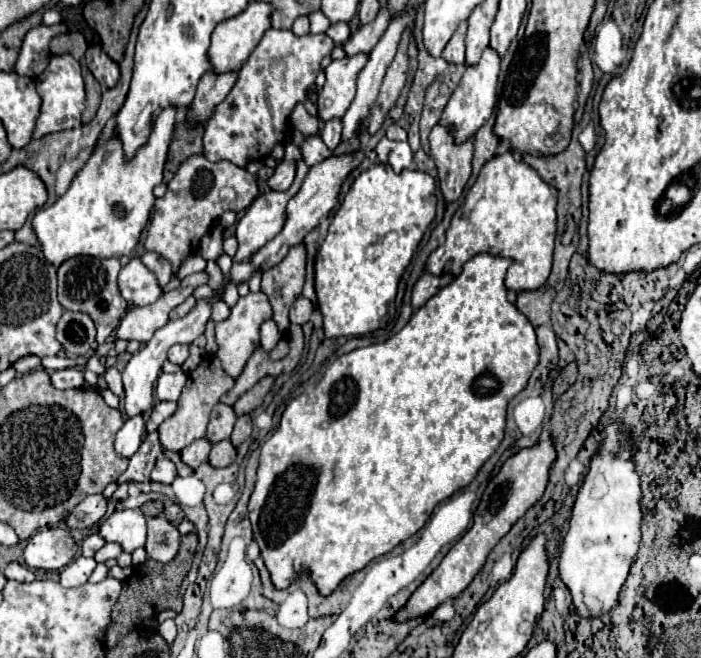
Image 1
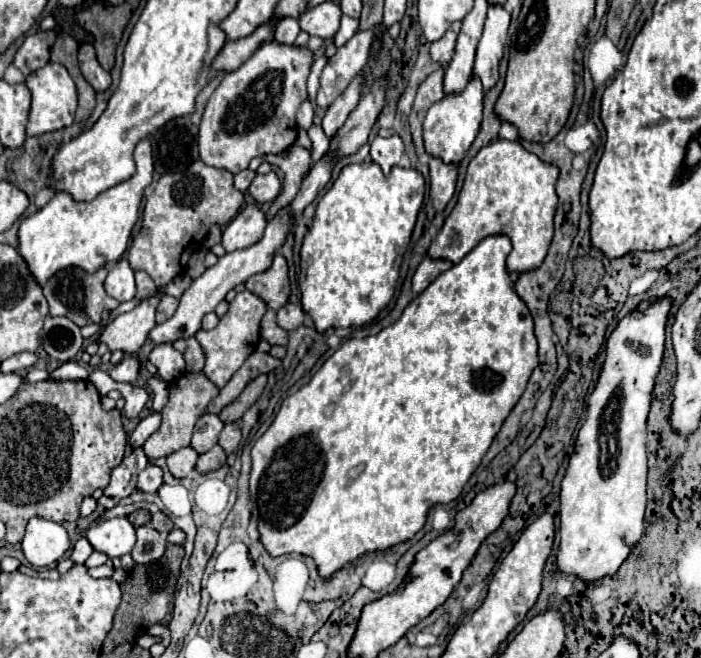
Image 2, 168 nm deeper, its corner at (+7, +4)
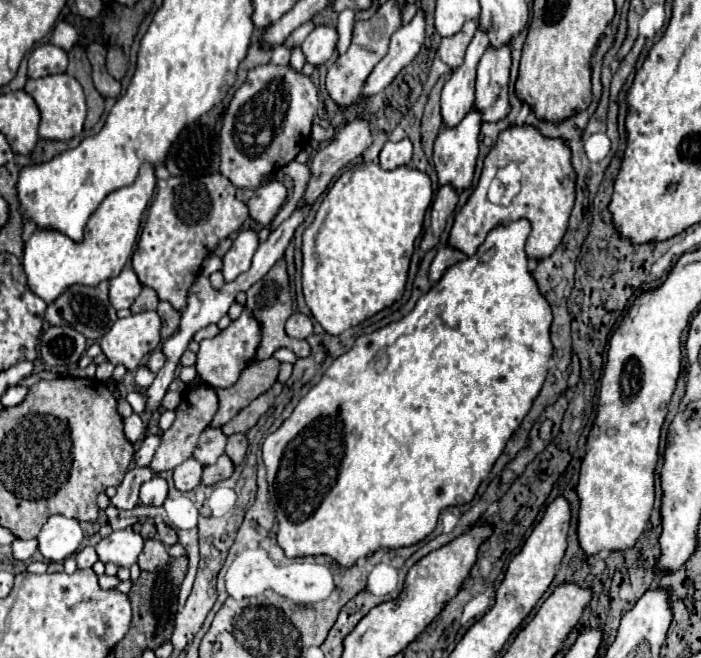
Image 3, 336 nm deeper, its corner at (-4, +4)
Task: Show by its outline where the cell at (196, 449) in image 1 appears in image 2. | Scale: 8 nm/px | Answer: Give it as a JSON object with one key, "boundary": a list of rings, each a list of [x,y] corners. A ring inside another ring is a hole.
{"boundary":[[[191,446],[181,448],[181,450],[167,456],[169,472],[173,474],[173,478],[187,478],[189,474],[193,474],[197,458],[199,458],[199,454]]]}

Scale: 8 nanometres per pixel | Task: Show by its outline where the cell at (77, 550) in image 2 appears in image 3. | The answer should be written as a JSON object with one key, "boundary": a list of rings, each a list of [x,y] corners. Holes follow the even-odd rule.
{"boundary":[[[86,546],[84,550],[80,550],[76,556],[76,562],[78,562],[78,568],[92,568],[98,562],[98,554],[94,546]]]}

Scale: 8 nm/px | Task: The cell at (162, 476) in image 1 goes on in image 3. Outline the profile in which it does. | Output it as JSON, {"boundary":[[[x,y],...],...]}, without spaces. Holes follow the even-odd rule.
{"boundary":[[[154,474],[140,488],[140,504],[160,506],[160,504],[164,504],[166,496],[168,496],[168,482],[160,474]]]}

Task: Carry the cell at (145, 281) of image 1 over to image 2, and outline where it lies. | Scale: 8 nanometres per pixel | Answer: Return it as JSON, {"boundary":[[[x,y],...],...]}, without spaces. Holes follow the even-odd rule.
{"boundary":[[[121,258],[119,262],[115,262],[107,274],[105,280],[105,290],[111,298],[115,298],[117,302],[127,302],[133,300],[135,296],[135,278],[133,278],[133,270],[129,266],[129,262],[125,258]]]}

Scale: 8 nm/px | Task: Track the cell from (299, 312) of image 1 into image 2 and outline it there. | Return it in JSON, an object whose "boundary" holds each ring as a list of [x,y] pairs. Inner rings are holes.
{"boundary":[[[285,304],[277,312],[277,324],[287,332],[299,328],[303,324],[303,308],[299,304]]]}

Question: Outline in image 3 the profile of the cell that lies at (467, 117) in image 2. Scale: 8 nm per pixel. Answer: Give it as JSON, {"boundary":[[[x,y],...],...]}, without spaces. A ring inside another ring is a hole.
{"boundary":[[[472,108],[458,126],[444,126],[442,132],[436,136],[434,142],[434,166],[438,172],[438,182],[452,184],[456,190],[464,190],[472,184],[478,146],[480,146],[480,126],[482,126],[482,112],[478,108]]]}

